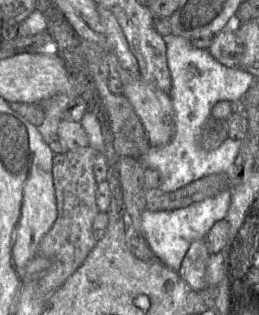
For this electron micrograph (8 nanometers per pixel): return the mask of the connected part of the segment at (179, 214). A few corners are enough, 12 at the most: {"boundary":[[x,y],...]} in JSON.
{"boundary":[[232,191],[173,211],[126,218],[178,273],[191,243],[225,219]]}

